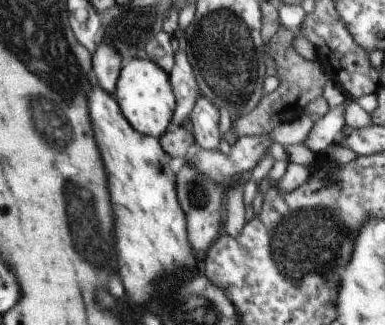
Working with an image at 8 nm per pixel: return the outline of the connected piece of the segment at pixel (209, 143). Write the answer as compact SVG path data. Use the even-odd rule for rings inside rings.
M199 97L192 113L189 115L189 122L193 127L195 136L194 145L202 149L218 149L220 144L220 132L218 129L219 111L212 101L206 97Z

